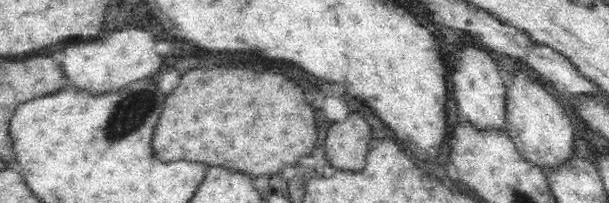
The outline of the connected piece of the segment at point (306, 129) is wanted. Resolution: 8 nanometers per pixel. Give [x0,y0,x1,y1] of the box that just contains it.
[150,68,316,179]

